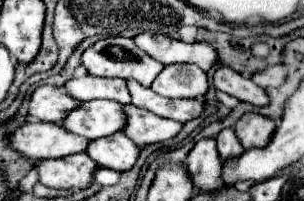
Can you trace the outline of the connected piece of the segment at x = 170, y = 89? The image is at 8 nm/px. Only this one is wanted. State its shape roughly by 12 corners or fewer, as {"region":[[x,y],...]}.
{"region":[[194,64],[166,66],[152,90],[168,98],[200,98],[208,78]]}

